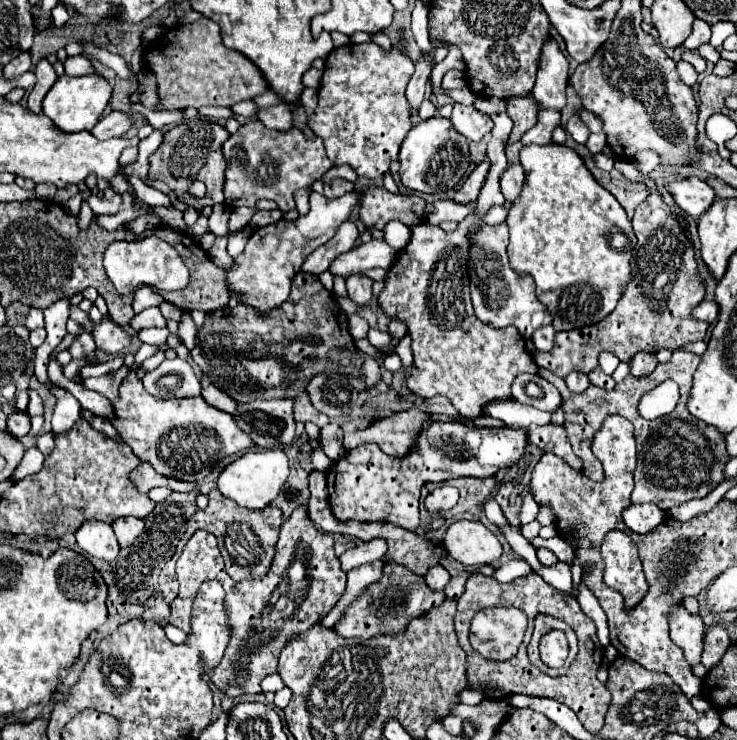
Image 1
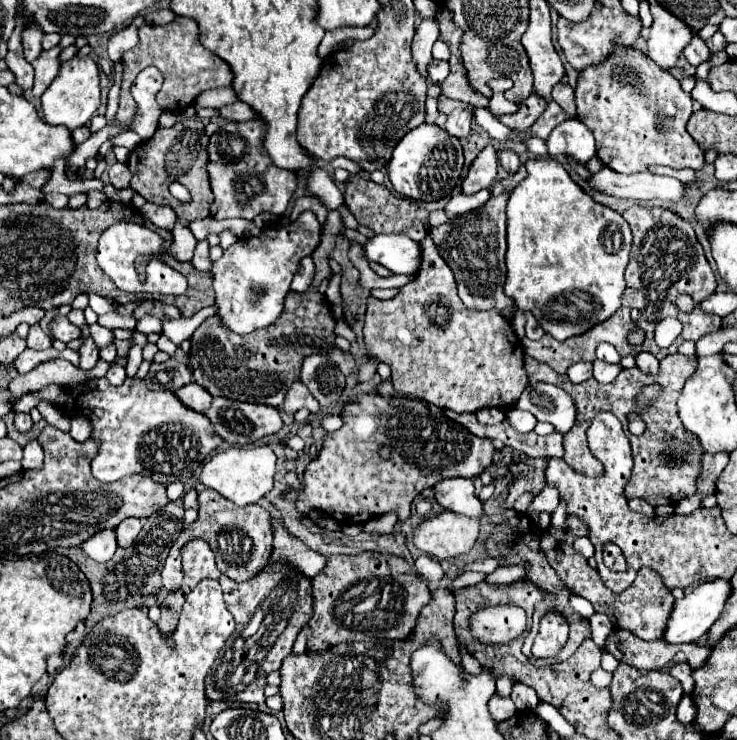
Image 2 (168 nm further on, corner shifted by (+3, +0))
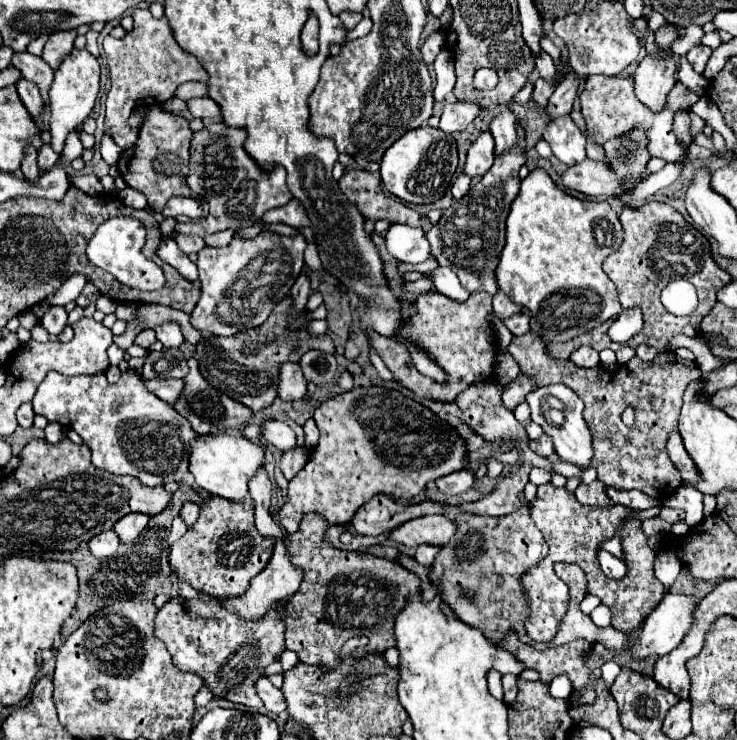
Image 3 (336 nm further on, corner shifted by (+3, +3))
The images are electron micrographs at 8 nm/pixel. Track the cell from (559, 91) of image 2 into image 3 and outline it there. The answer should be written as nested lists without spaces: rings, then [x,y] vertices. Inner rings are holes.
[[[543,51],[543,55],[535,55],[535,69],[543,79],[549,79],[549,81],[555,75],[555,63],[545,51]]]

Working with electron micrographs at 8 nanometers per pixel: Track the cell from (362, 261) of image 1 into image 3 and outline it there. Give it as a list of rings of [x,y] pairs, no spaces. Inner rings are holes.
[[[391,225],[387,235],[387,249],[389,253],[403,263],[423,263],[429,255],[429,241],[421,227],[407,227],[407,225]]]

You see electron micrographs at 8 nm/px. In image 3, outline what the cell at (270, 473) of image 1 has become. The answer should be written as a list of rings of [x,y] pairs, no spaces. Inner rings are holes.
[[[199,435],[199,439],[191,443],[189,473],[195,477],[195,483],[213,497],[243,501],[243,497],[247,495],[247,483],[261,465],[263,447],[241,435]]]

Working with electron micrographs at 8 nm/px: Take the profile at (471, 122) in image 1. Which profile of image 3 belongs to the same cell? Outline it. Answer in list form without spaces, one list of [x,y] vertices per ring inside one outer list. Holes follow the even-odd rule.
[[[467,101],[445,103],[439,129],[441,129],[443,133],[457,133],[457,131],[463,131],[481,111],[483,111],[481,107],[477,107],[475,103],[467,103]]]

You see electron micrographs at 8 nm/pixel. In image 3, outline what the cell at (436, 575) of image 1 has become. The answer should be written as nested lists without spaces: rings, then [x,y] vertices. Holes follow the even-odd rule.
[[[421,545],[421,547],[417,547],[413,559],[415,559],[419,565],[429,567],[429,565],[433,563],[433,559],[435,559],[437,553],[439,553],[439,547],[435,547],[435,545]]]

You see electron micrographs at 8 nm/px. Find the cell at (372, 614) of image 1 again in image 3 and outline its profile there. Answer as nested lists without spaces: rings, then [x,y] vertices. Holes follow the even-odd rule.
[[[309,513],[303,517],[297,533],[283,537],[291,563],[303,571],[303,581],[299,591],[281,607],[281,613],[285,615],[285,649],[295,651],[301,663],[315,665],[321,671],[335,671],[339,667],[341,645],[353,635],[369,637],[369,647],[359,651],[357,657],[363,657],[365,653],[383,653],[385,649],[395,647],[393,619],[403,609],[407,595],[419,591],[421,587],[421,581],[415,573],[403,569],[401,565],[389,559],[377,557],[367,551],[359,551],[359,553],[341,551],[341,549],[335,549],[331,543],[325,543],[323,538],[328,528],[328,523],[323,517]]]

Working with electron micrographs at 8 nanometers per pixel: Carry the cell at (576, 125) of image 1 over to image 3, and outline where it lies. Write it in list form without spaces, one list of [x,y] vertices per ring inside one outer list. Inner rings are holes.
[[[569,115],[553,119],[547,125],[543,139],[551,145],[555,157],[565,165],[575,165],[585,159],[585,137]]]

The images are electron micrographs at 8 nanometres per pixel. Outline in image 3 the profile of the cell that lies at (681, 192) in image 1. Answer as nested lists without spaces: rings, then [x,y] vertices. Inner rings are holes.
[[[583,159],[583,163],[571,165],[563,175],[563,185],[569,189],[575,189],[585,195],[601,195],[601,197],[613,197],[623,195],[621,187],[625,179],[617,179],[615,171],[611,171],[605,163]]]

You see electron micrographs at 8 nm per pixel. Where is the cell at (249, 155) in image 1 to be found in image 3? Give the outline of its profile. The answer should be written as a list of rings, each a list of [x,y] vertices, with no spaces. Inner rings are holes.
[[[211,123],[201,131],[193,133],[187,185],[193,197],[209,203],[209,213],[203,221],[175,227],[177,233],[207,237],[225,229],[237,231],[259,223],[269,209],[287,205],[291,201],[285,185],[285,169],[275,167],[269,173],[259,171],[257,163],[253,163],[253,159],[249,159],[249,155],[243,151],[243,139],[243,129],[231,129],[223,123]]]

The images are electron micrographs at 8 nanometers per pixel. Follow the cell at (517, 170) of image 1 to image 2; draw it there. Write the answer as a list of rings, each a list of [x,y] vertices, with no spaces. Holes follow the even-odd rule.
[[[501,150],[499,152],[499,164],[509,172],[509,174],[517,174],[519,168],[521,168],[521,160],[515,152],[511,150]]]

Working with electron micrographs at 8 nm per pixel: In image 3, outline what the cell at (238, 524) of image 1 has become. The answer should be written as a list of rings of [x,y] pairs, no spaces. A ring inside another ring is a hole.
[[[211,497],[201,507],[197,523],[171,545],[169,559],[171,565],[179,569],[179,577],[191,587],[217,599],[225,599],[247,591],[249,581],[267,567],[273,547],[275,541],[259,535],[253,523],[253,505]]]

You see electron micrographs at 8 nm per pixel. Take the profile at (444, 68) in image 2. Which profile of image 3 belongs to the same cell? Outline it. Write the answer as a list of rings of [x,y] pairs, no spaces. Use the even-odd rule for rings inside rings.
[[[439,29],[421,45],[421,53],[423,53],[423,59],[425,59],[427,65],[431,65],[435,61],[435,57],[439,55],[443,43],[445,43],[445,33]]]

